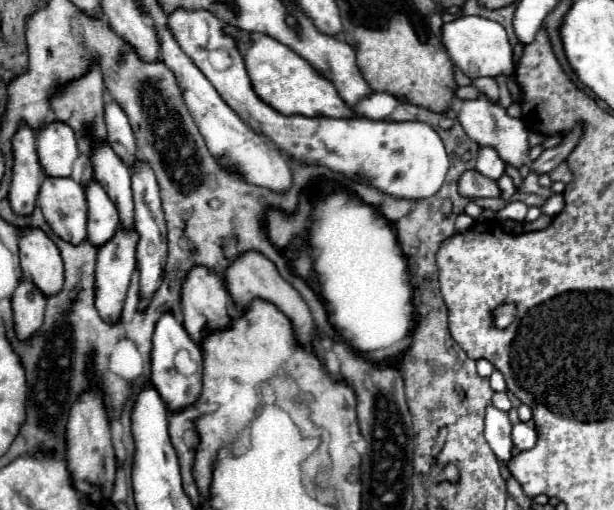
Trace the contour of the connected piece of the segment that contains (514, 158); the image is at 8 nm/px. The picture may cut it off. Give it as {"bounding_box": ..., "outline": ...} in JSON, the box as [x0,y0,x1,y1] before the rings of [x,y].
{"bounding_box":[458,95,530,167],"outline":[[[480,95],[478,99],[462,101],[462,107],[458,111],[458,121],[470,139],[474,139],[482,147],[484,145],[494,147],[508,165],[522,167],[528,161],[530,147],[528,147],[528,129],[526,129],[524,121],[510,117],[504,107],[490,101],[486,95]]]}

